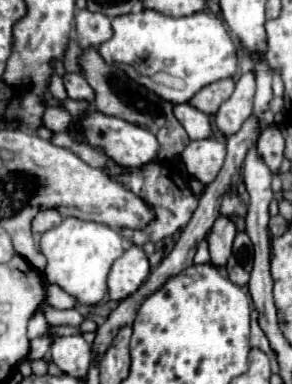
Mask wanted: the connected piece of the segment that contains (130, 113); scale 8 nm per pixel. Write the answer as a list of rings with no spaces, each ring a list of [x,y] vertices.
[[[97,49],[83,51],[83,55],[79,57],[79,65],[81,65],[81,73],[89,81],[89,85],[95,89],[95,109],[99,109],[105,115],[119,117],[123,121],[139,125],[141,129],[155,133],[155,137],[159,139],[159,155],[155,161],[171,161],[181,155],[181,151],[189,143],[189,137],[187,137],[185,129],[181,127],[181,123],[175,119],[173,105],[169,101],[161,101],[155,93],[151,93],[145,87],[131,81],[123,69],[119,71],[119,65],[105,63],[99,57]]]

